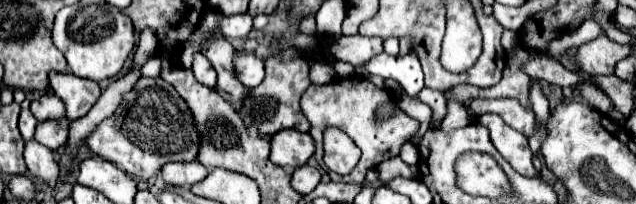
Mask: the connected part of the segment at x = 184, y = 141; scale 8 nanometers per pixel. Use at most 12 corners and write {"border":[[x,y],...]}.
{"border":[[142,77],[88,149],[130,177],[194,161],[192,113]]}

